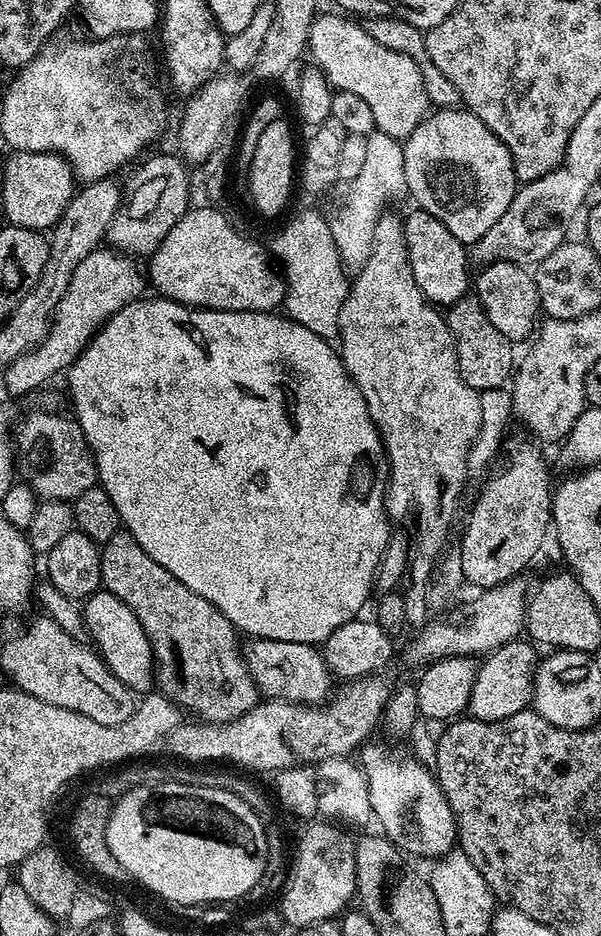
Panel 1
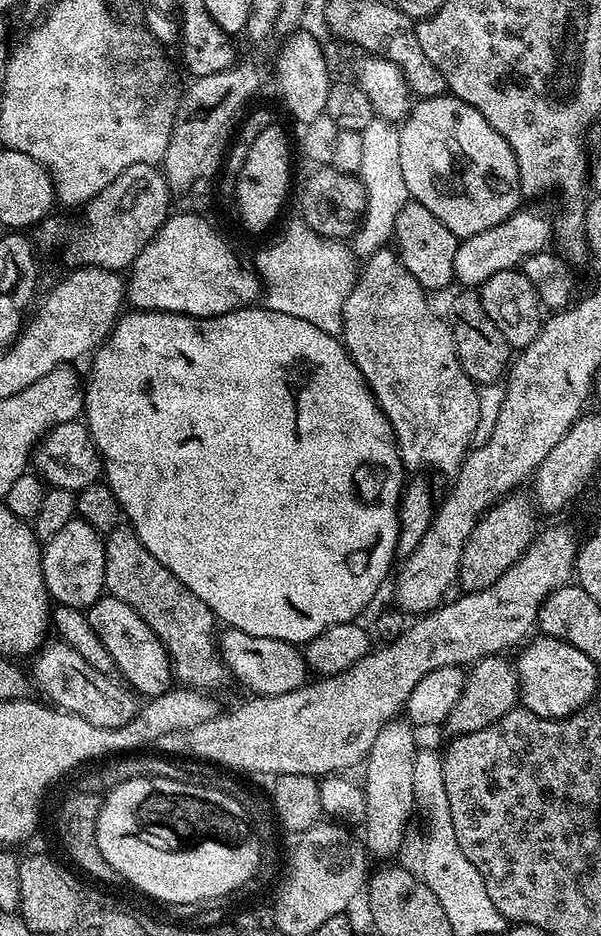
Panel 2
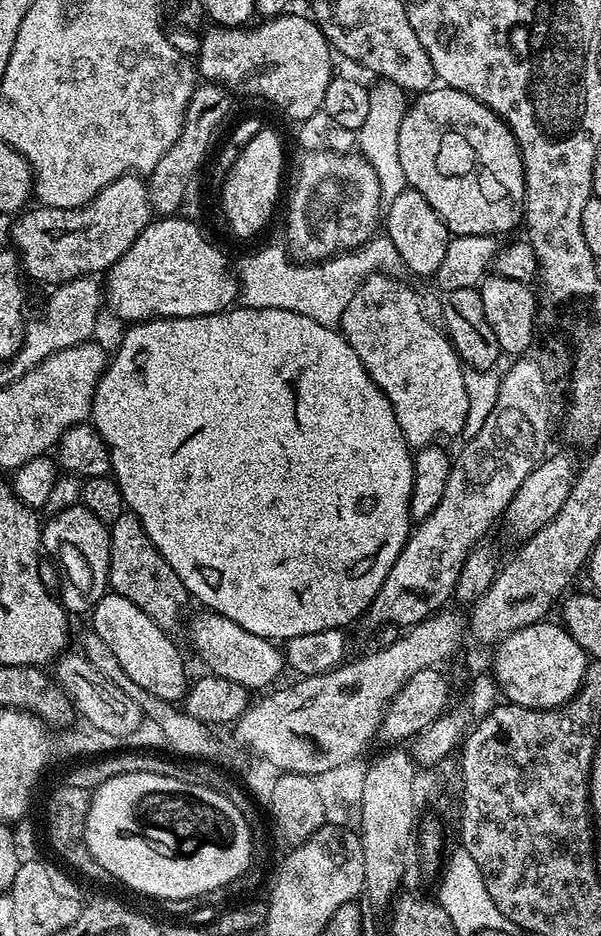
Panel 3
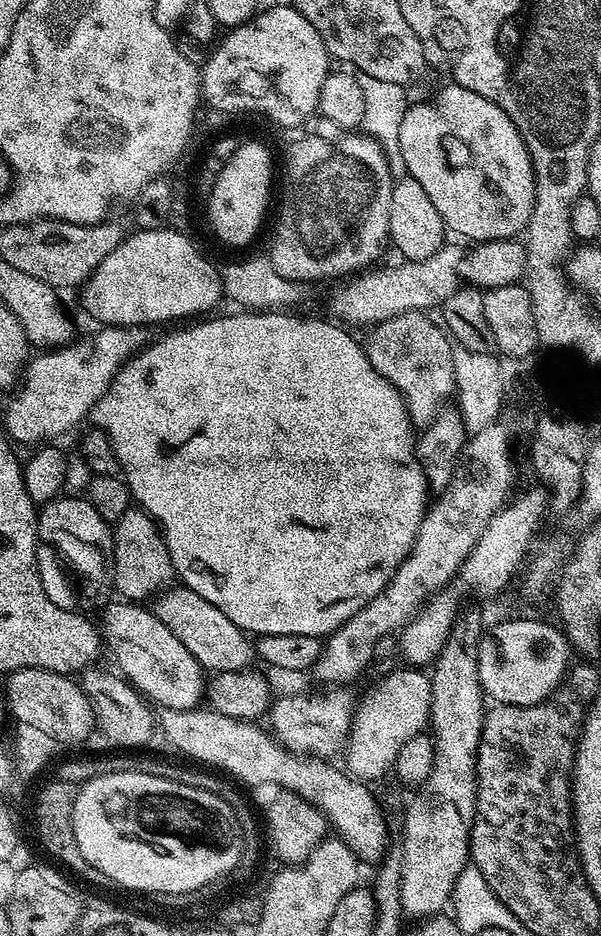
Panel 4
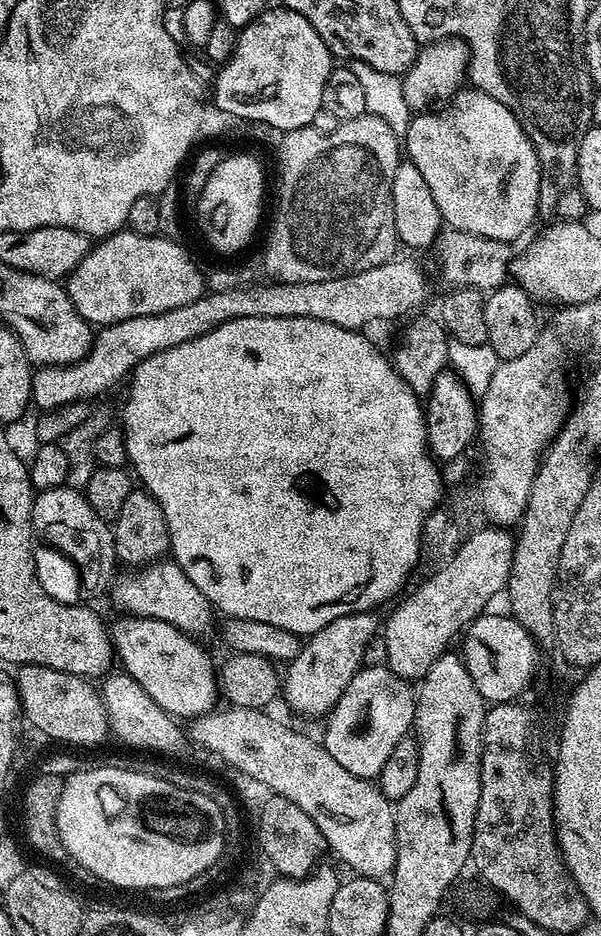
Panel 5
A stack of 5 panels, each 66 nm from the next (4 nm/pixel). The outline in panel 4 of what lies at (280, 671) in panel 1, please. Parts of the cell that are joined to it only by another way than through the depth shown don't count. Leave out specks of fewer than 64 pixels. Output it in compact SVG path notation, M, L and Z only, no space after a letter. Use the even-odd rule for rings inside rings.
M169 586L151 601L150 611L168 627L170 634L198 658L200 667L205 673L229 672L249 667L254 660L254 644L249 633L234 626L218 606L210 606L202 594L183 586ZM249 640L249 641L248 641Z

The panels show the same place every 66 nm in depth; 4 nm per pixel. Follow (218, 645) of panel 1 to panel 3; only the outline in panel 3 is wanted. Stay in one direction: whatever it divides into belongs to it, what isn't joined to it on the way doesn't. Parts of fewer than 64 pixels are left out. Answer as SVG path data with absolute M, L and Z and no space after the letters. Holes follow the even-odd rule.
M130 511L123 514L110 525L110 570L108 571L108 587L122 598L130 598L142 614L146 614L159 628L173 630L185 619L184 607L190 604L186 586L170 570L166 558L150 542L146 530L142 530L142 522Z

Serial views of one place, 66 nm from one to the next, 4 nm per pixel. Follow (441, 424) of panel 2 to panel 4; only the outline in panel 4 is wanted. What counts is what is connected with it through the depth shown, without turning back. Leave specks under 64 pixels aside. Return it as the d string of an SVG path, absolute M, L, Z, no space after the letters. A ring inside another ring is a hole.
M423 311L402 312L375 325L369 331L372 333L368 336L368 344L366 340L370 366L400 391L408 416L416 426L433 424L453 399L456 390L454 361L451 358L453 341L447 331L428 316L431 315Z

